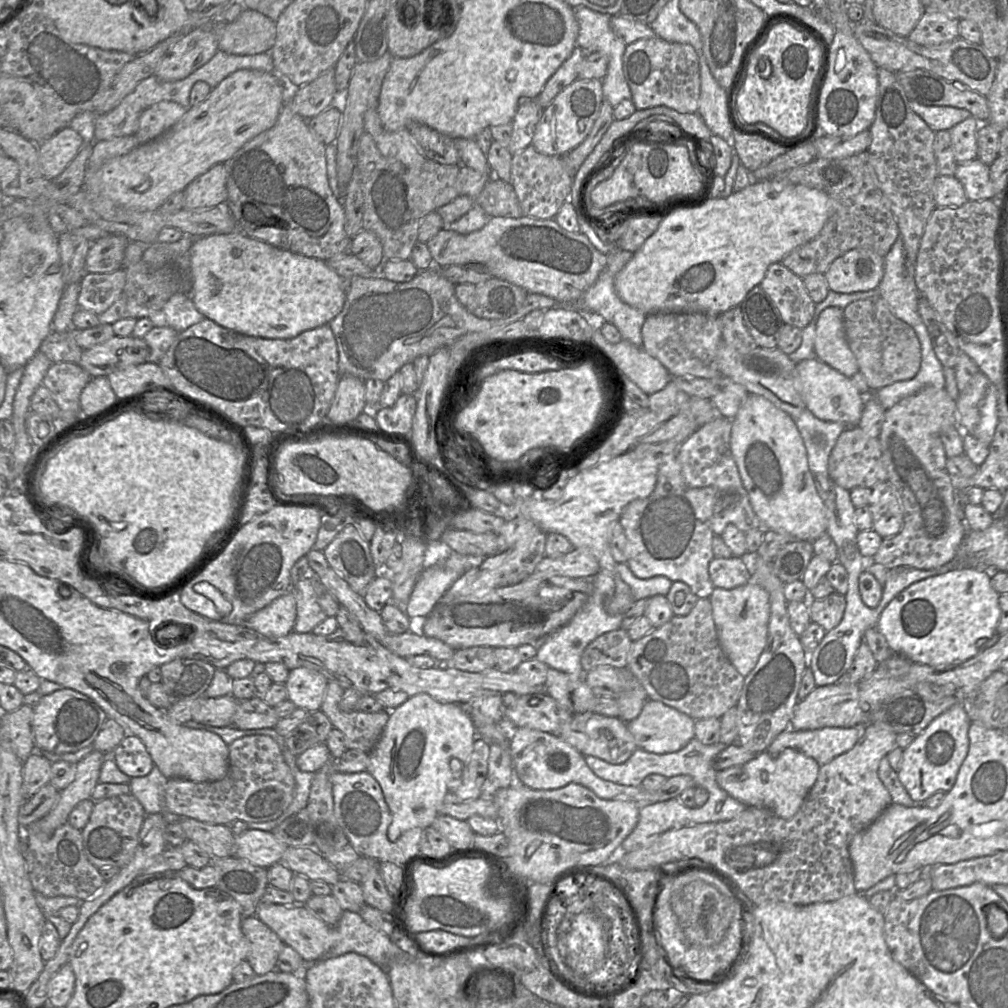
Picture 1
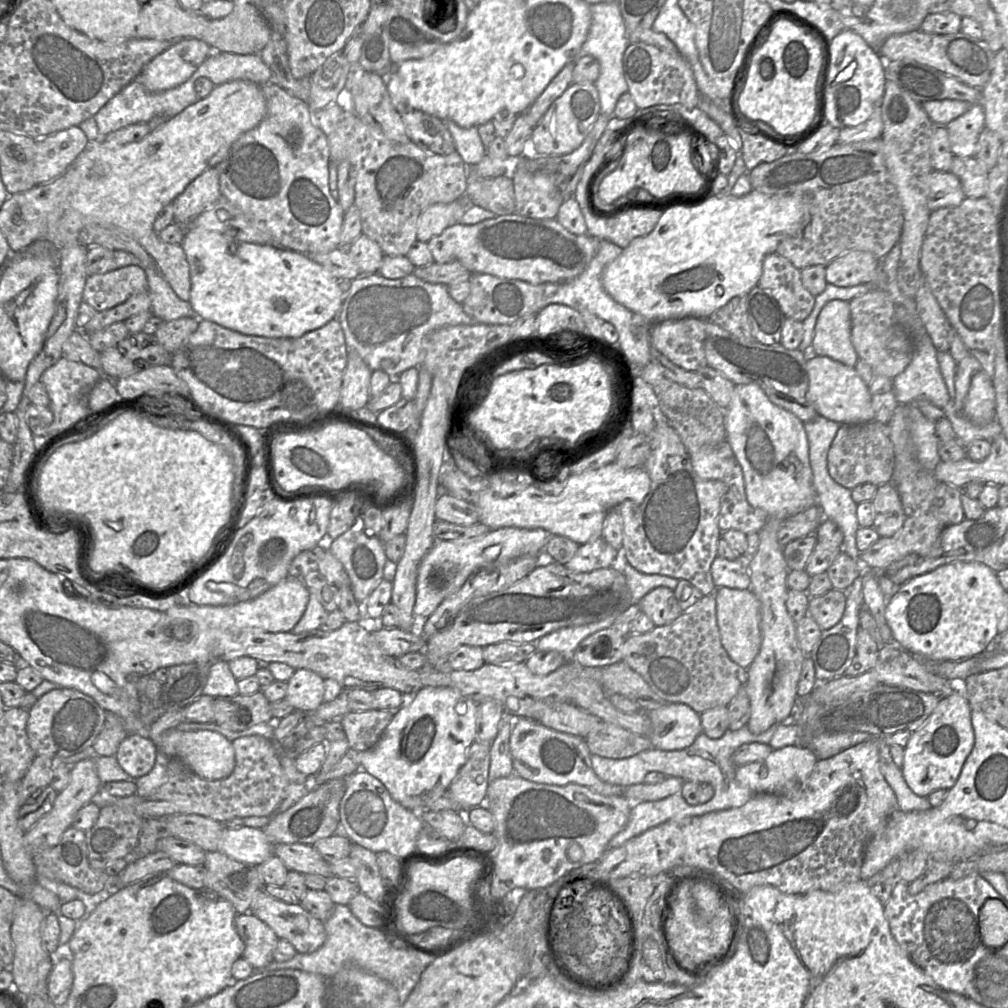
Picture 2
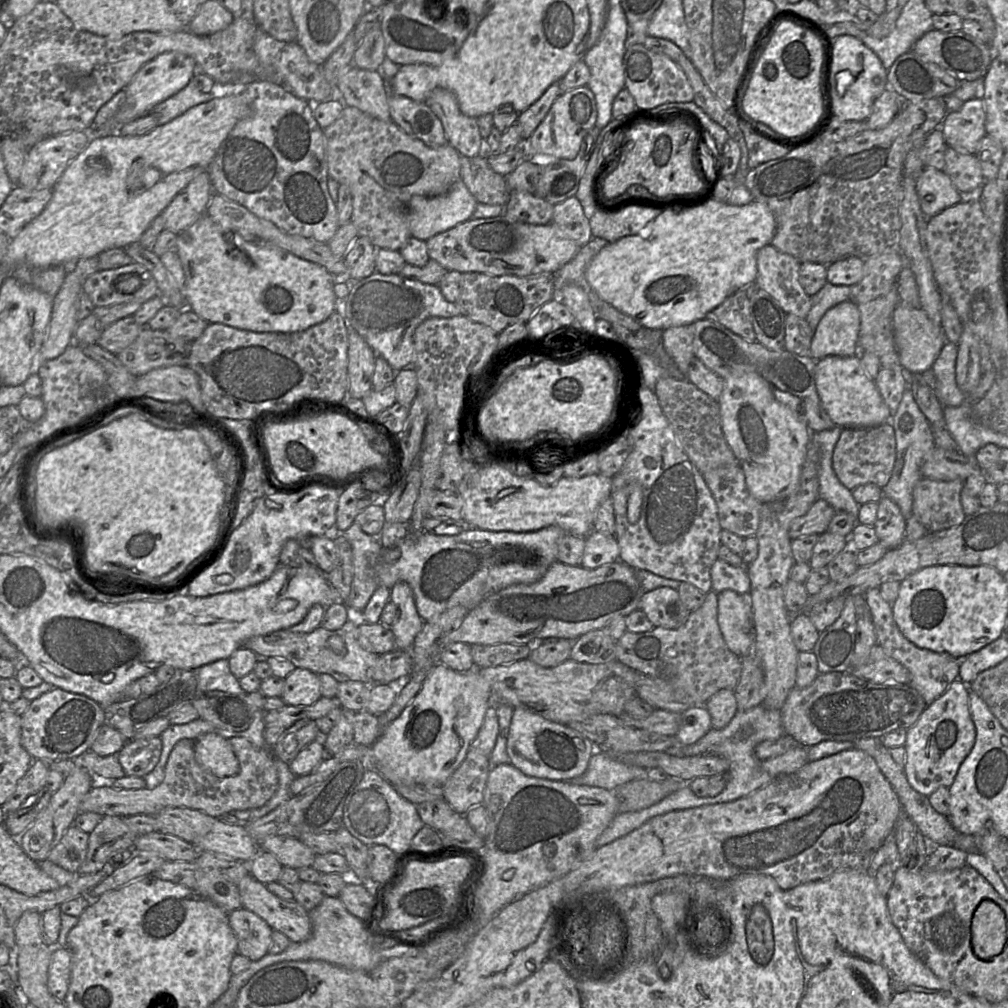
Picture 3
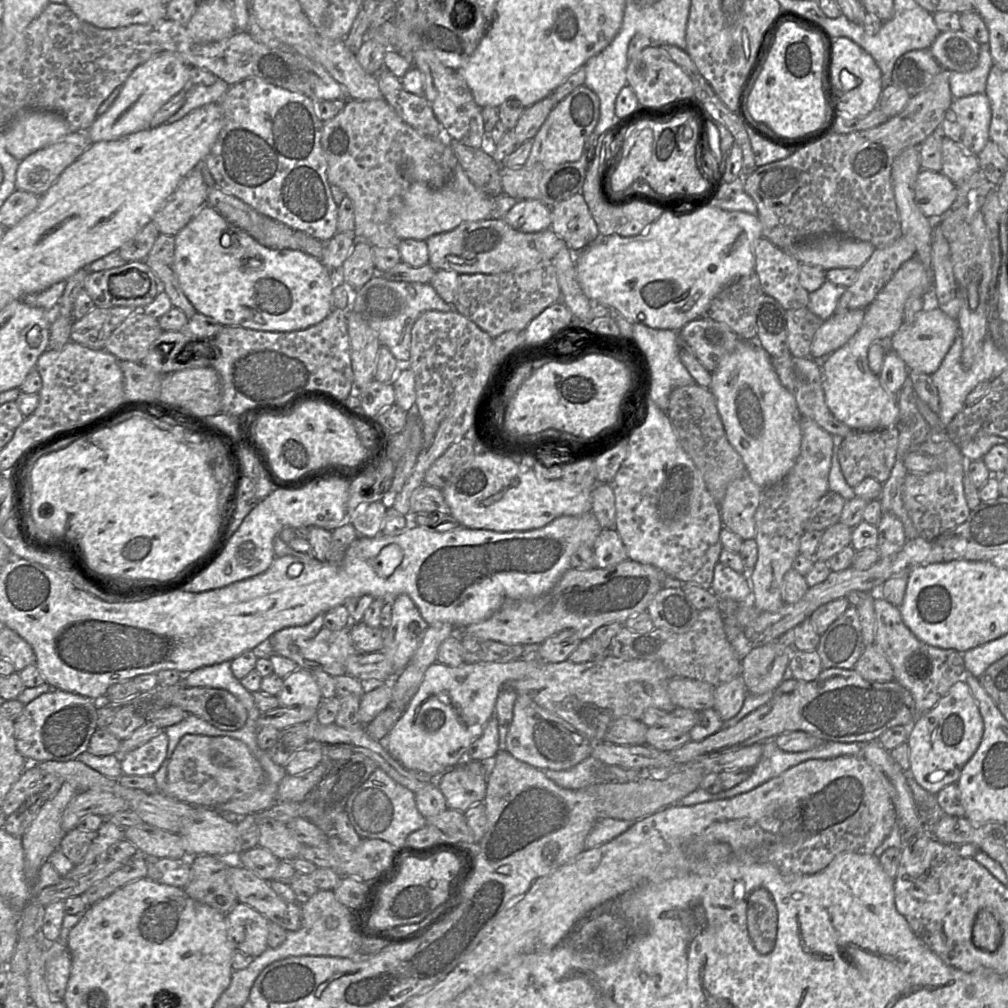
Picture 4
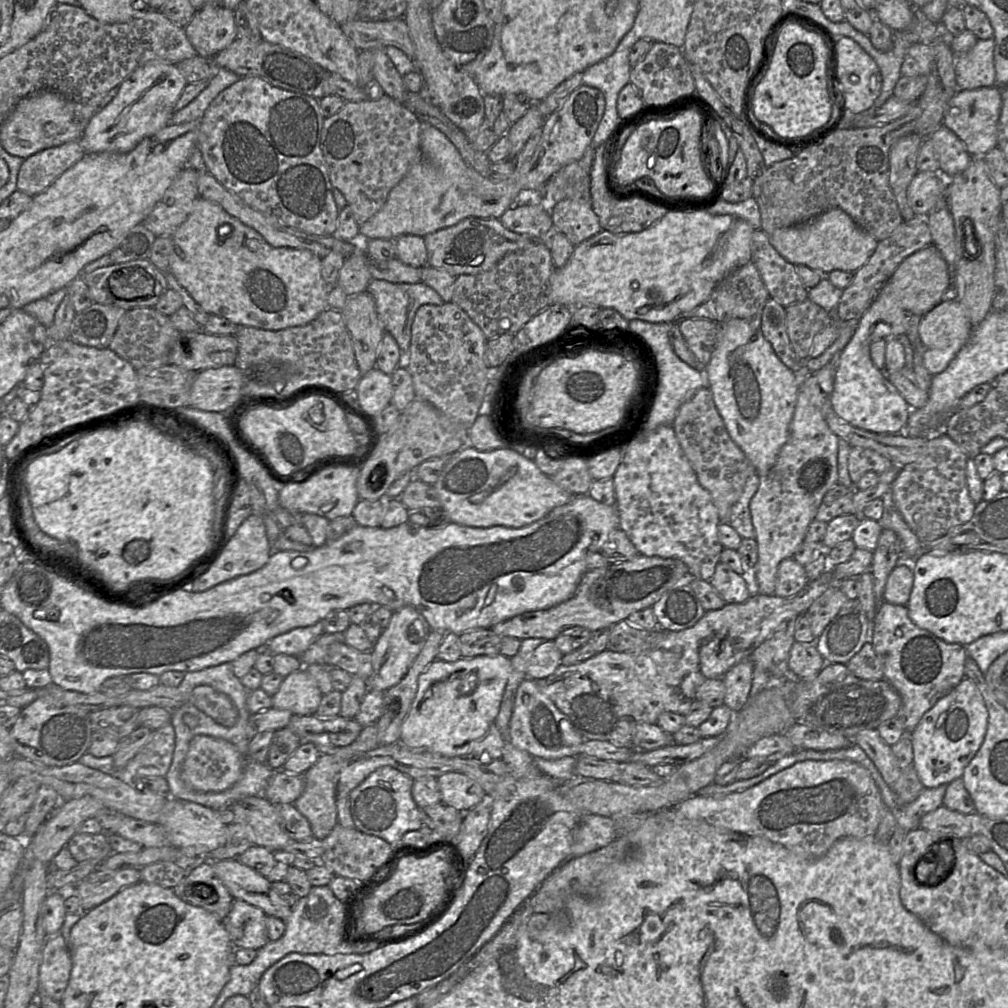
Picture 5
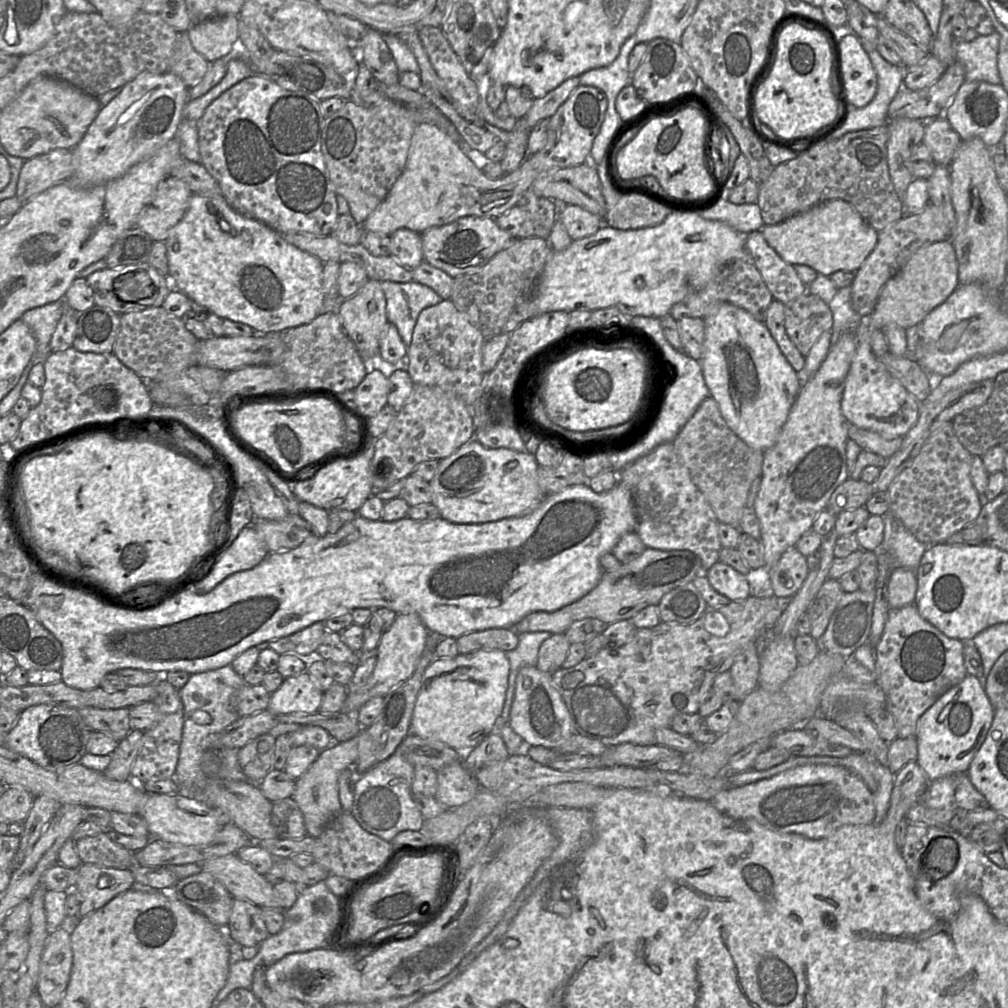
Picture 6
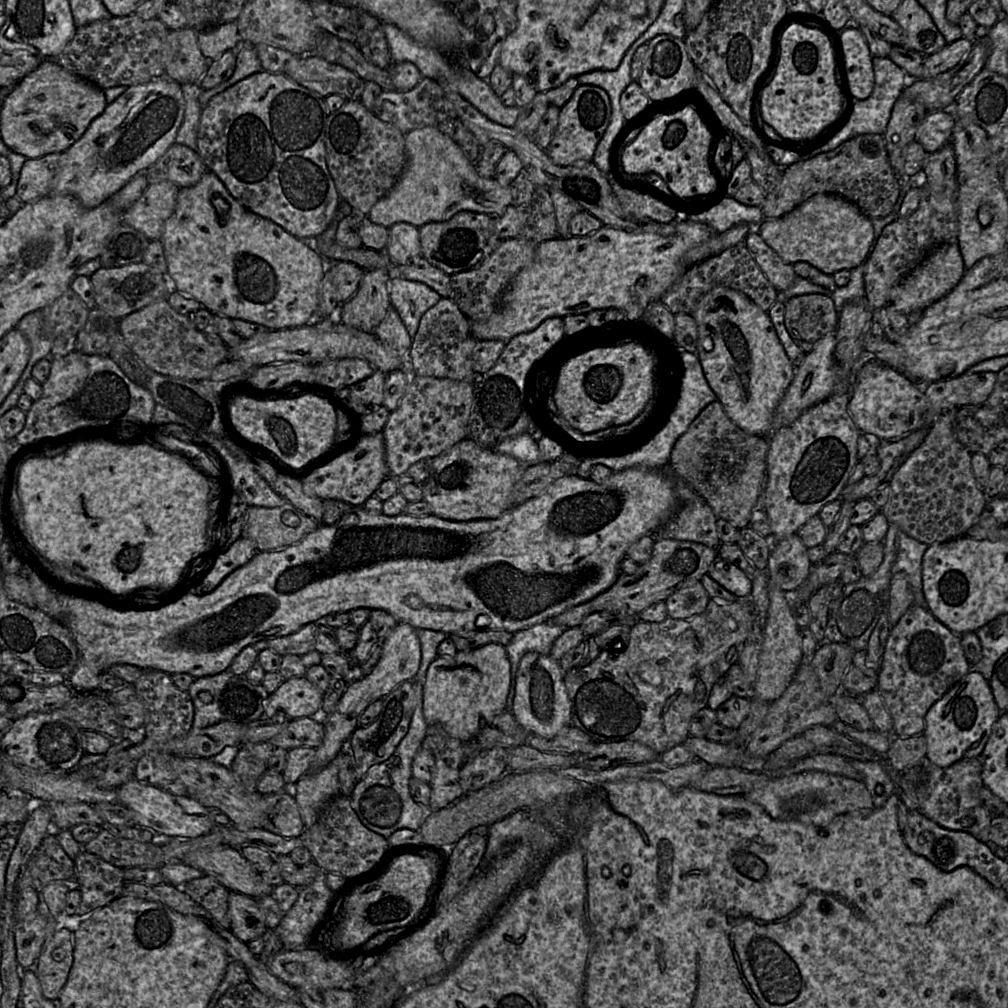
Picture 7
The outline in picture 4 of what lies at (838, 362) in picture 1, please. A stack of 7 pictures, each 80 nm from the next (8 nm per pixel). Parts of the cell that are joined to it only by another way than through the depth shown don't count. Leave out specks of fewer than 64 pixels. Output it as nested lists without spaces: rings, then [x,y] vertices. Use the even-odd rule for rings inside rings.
[[[856,309],[845,314],[833,314],[817,330],[810,347],[813,359],[837,351],[859,330],[865,309]]]

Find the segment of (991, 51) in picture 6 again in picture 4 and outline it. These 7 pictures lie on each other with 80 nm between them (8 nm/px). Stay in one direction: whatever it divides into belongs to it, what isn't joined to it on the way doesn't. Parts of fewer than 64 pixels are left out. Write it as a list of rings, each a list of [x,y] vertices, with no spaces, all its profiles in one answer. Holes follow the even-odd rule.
[[[989,43],[981,44],[978,64],[968,72],[949,72],[949,83],[952,97],[961,98],[978,93],[984,93],[993,58]]]

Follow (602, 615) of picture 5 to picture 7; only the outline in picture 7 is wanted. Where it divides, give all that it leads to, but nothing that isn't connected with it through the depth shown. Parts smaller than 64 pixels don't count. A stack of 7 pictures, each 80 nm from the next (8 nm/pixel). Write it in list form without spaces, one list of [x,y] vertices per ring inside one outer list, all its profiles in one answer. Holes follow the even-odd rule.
[[[656,538],[651,558],[640,564],[635,573],[620,574],[616,582],[606,591],[587,602],[565,610],[549,621],[559,626],[572,628],[579,626],[588,615],[601,611],[612,613],[620,619],[635,618],[650,605],[665,601],[675,591],[700,581],[718,558],[718,550],[701,543]]]

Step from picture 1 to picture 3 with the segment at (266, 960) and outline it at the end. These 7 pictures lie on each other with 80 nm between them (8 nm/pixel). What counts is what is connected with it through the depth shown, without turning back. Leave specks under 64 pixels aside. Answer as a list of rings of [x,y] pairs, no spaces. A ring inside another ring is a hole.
[[[242,906],[229,913],[228,922],[237,938],[237,950],[239,954],[249,958],[251,961],[257,961],[269,953],[273,929],[266,921]]]

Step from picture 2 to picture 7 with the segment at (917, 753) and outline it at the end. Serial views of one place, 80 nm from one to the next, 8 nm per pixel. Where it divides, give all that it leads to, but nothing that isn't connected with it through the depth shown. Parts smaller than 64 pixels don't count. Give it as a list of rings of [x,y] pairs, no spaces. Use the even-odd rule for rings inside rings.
[[[971,668],[926,713],[923,731],[927,741],[926,758],[944,768],[962,759],[980,756],[1001,713],[989,681]]]

